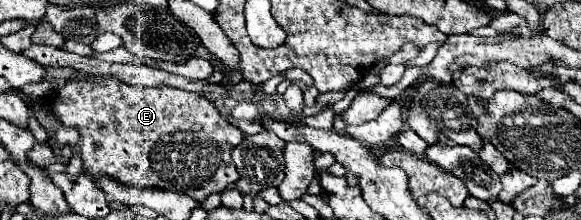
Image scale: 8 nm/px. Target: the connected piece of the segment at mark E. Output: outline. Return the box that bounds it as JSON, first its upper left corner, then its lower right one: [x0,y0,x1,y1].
[47,76,243,200]

